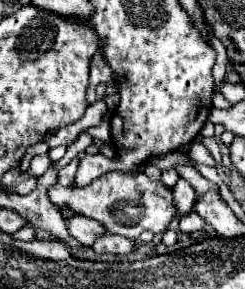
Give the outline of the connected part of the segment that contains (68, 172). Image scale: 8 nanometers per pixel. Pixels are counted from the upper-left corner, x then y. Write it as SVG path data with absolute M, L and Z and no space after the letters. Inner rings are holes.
M74 158L68 166L64 166L58 174L58 184L60 186L74 186L74 176L76 176L76 168L78 168L78 158Z

